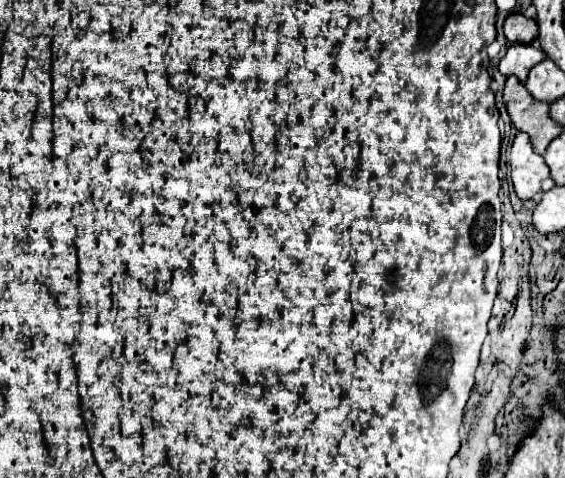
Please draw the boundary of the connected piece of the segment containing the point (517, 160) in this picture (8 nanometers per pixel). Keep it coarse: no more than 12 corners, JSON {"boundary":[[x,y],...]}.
{"boundary":[[527,133],[509,149],[515,193],[531,199],[549,177],[545,159],[533,151]]}

